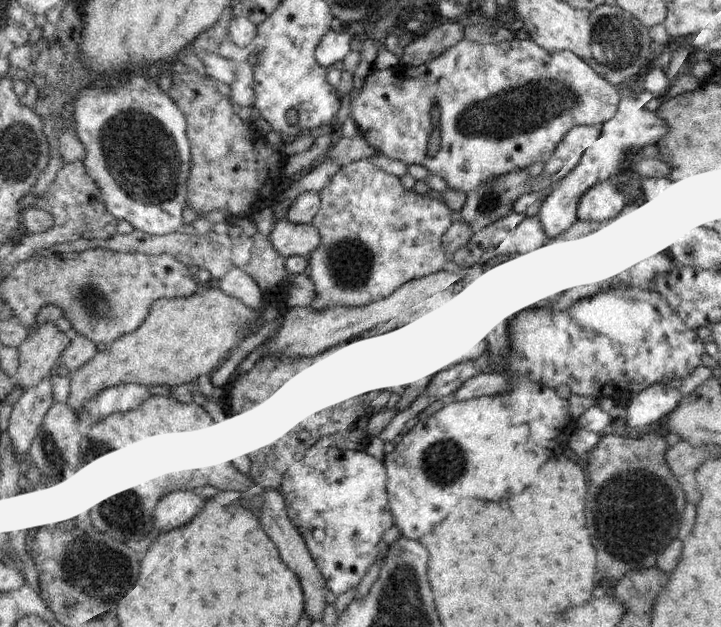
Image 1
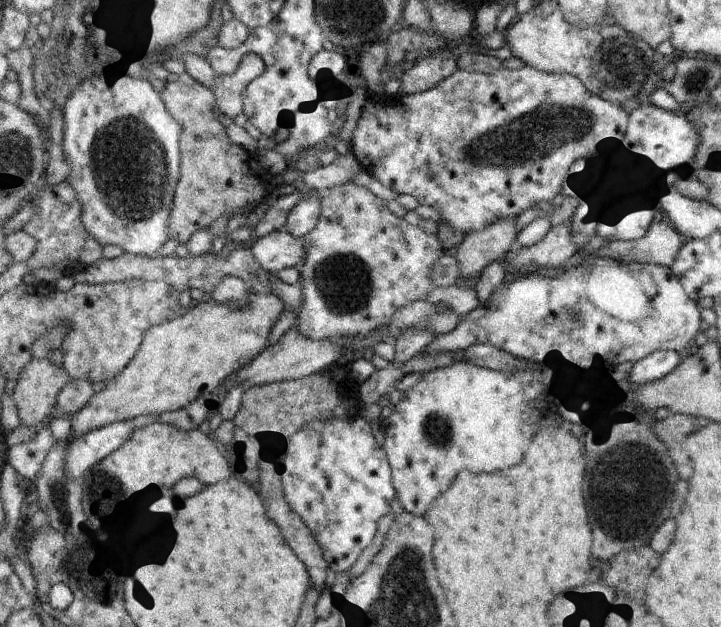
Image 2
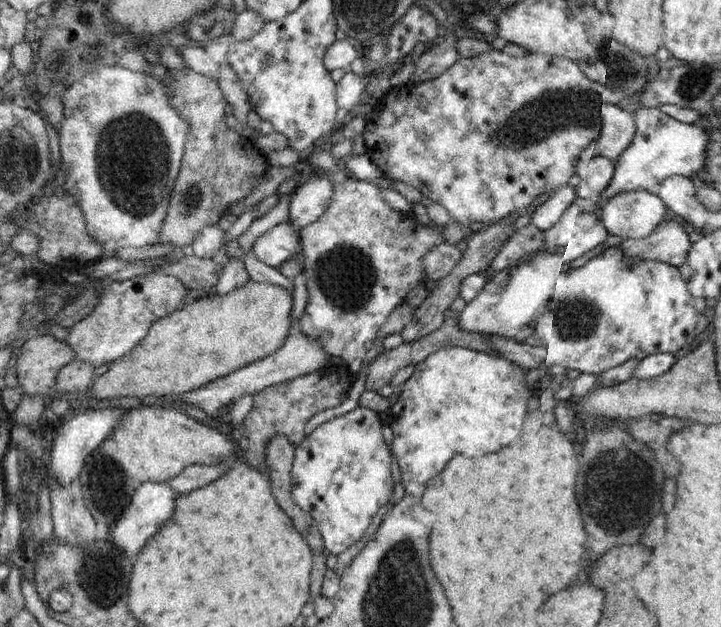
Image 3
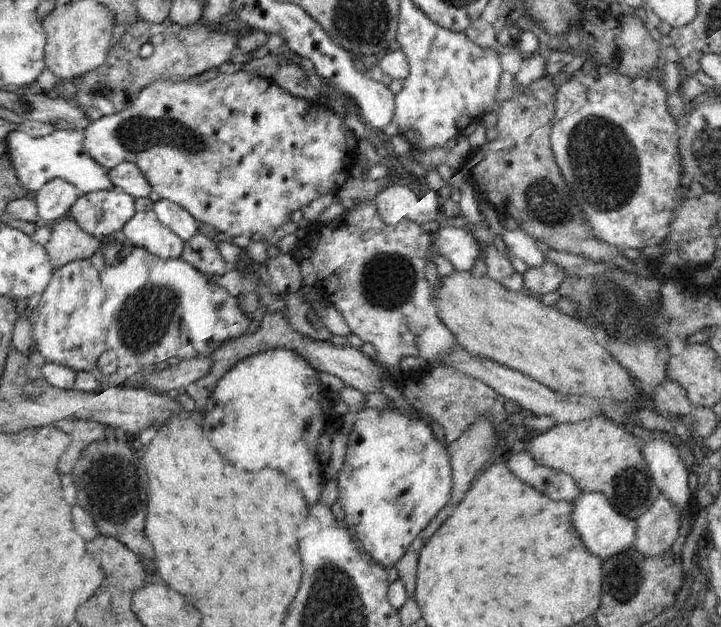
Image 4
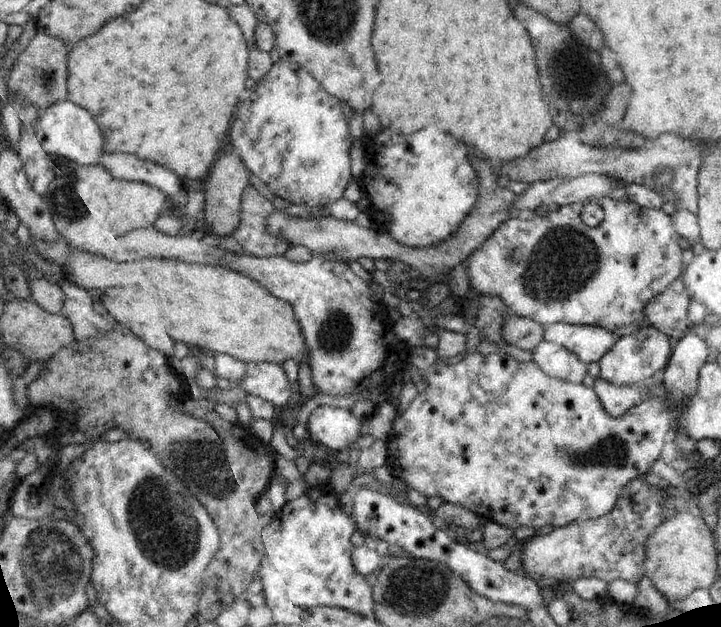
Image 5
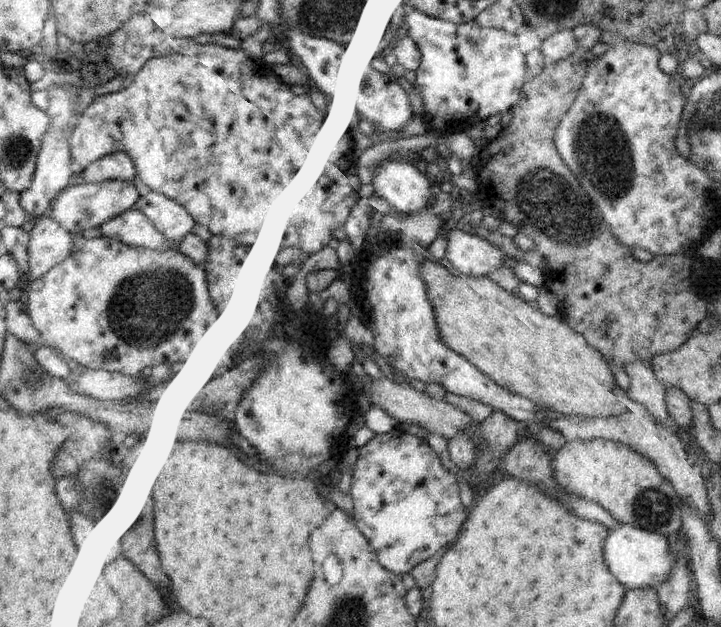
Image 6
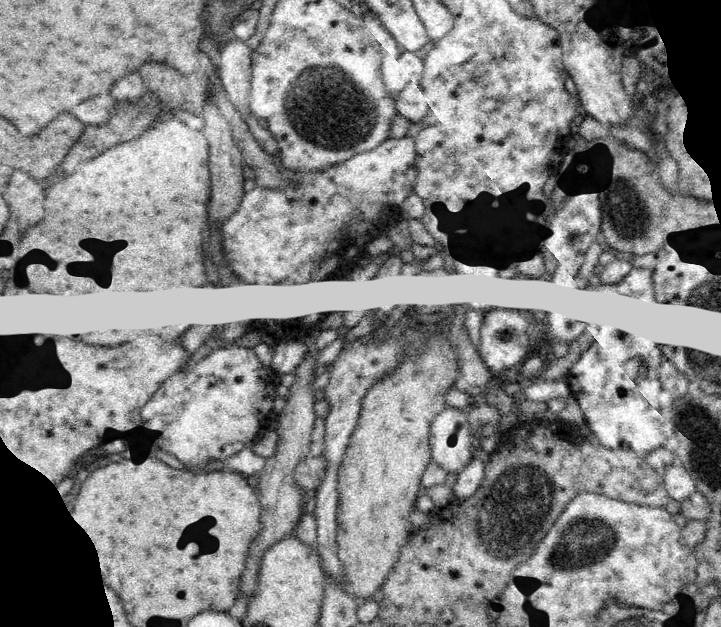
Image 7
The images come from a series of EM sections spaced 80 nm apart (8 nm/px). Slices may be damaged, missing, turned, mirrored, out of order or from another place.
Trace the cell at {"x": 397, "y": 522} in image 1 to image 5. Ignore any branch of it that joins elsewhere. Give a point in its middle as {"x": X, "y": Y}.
{"x": 425, "y": 185}

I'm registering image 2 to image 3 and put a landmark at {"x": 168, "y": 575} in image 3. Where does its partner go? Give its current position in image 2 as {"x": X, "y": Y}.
{"x": 162, "y": 580}

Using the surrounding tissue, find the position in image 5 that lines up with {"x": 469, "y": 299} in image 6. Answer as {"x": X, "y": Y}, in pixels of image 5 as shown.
{"x": 273, "y": 348}

